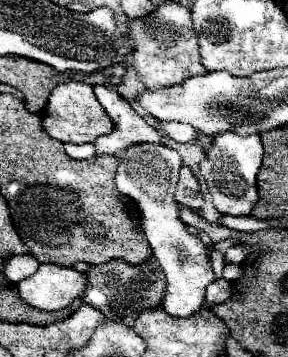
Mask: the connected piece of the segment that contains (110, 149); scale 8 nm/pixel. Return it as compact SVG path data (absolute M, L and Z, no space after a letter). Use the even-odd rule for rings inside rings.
M96 85L94 95L112 119L114 127L110 133L100 135L92 145L96 155L116 155L122 149L128 149L138 143L162 143L160 133L150 127L128 103L126 99L110 87Z

